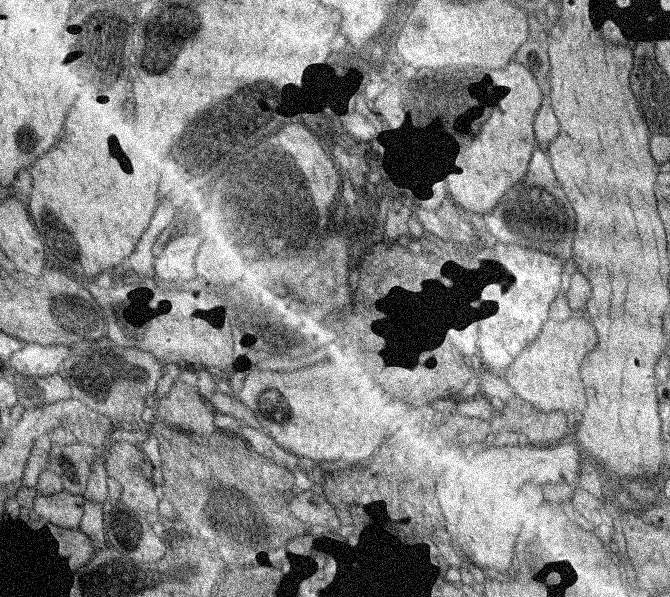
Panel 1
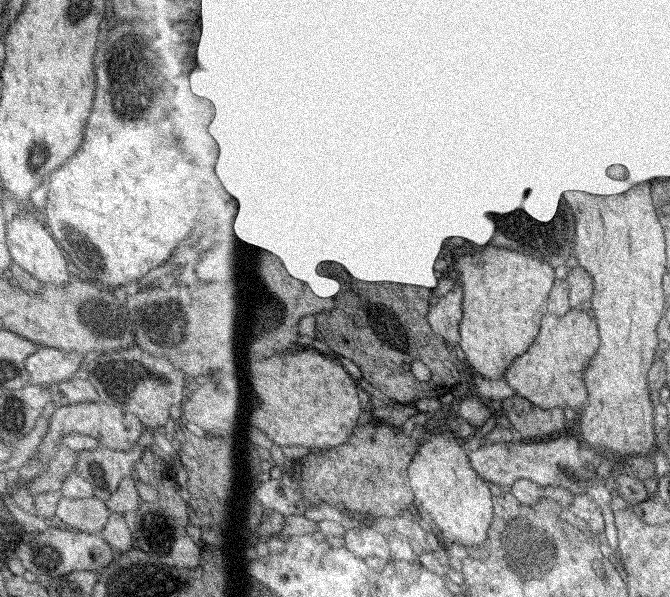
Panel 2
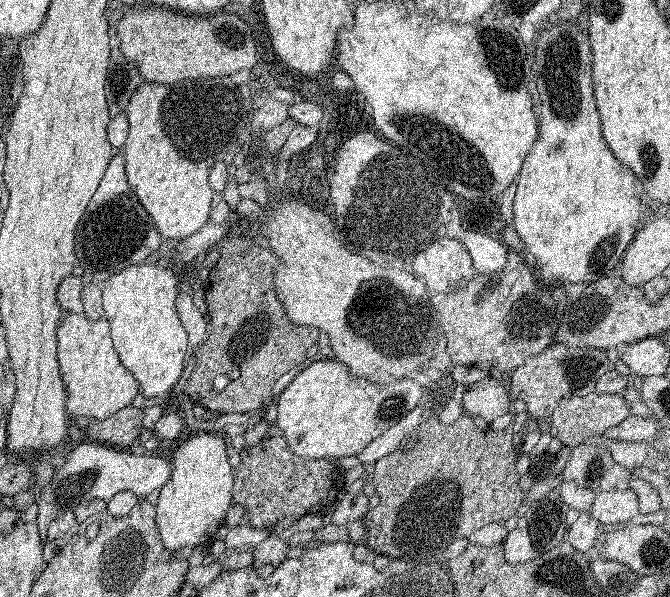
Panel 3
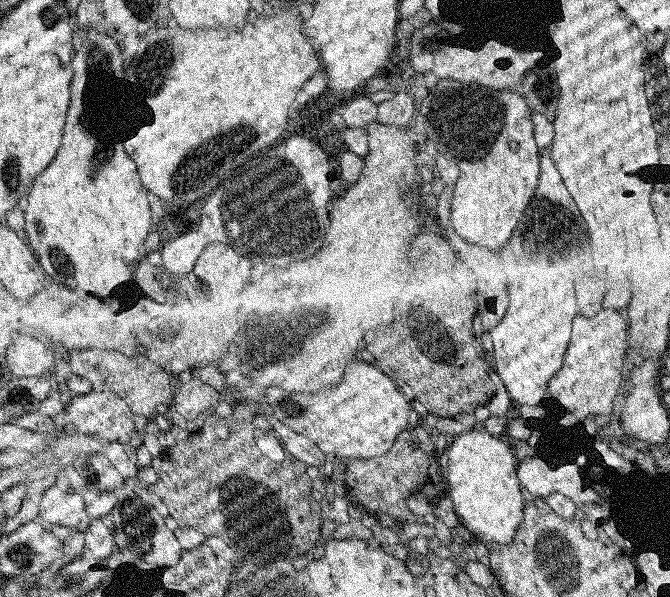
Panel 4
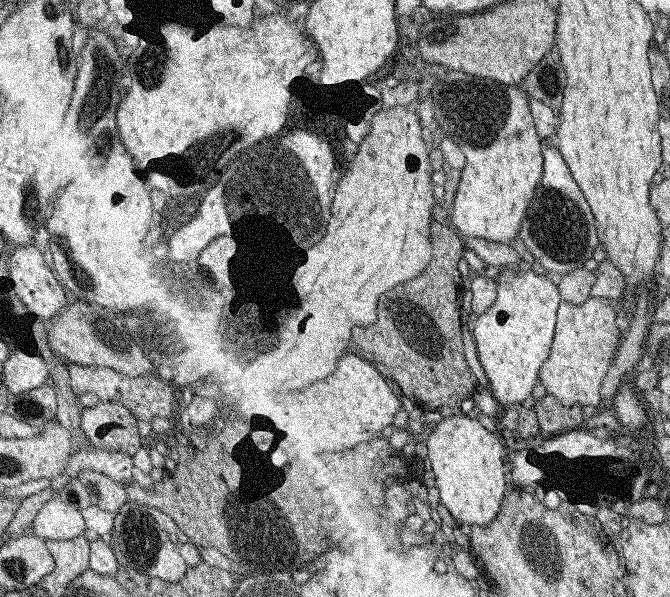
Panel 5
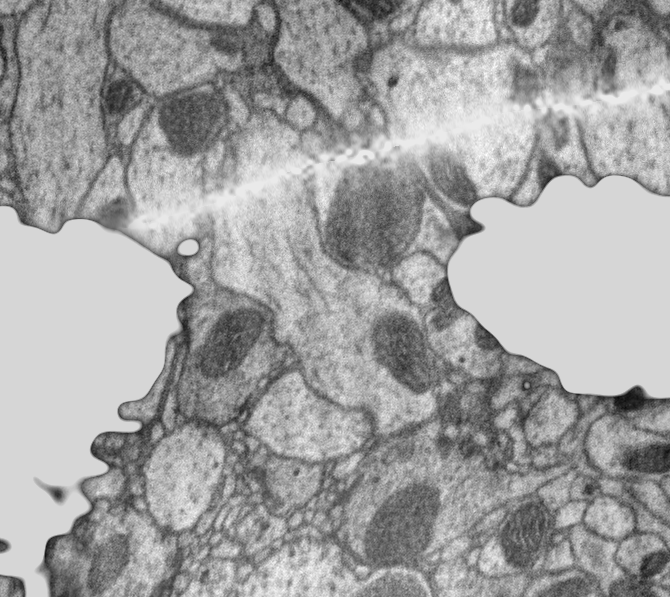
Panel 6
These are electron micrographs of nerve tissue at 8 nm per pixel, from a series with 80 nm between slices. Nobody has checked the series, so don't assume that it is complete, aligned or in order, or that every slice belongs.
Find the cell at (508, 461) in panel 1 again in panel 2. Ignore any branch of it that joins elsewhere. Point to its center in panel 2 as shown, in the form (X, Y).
(556, 463)

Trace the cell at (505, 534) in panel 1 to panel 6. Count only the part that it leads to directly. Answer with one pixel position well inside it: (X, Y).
(182, 470)

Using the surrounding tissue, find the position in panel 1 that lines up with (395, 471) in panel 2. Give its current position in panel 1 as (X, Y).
(427, 485)

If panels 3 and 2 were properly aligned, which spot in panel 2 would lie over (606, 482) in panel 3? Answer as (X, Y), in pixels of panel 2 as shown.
(92, 491)

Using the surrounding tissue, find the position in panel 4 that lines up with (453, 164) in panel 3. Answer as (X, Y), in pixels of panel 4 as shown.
(207, 165)

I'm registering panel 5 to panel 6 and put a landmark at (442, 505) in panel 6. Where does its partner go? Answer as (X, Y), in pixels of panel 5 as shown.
(224, 514)

